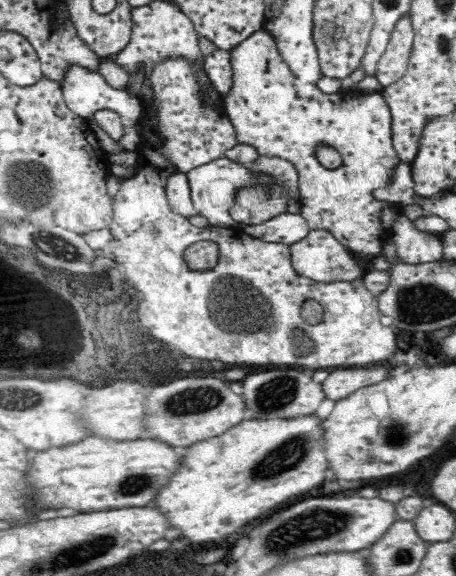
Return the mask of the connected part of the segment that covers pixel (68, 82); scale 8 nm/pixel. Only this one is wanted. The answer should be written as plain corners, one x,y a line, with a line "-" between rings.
79,64
65,65
64,69
62,79
59,82
62,99
75,114
88,118
94,112
109,109
117,112
123,122
129,124
135,124
142,115
140,100
126,93
123,88
119,89
109,85
107,79
98,70
90,70

